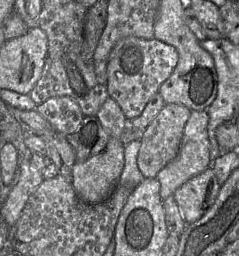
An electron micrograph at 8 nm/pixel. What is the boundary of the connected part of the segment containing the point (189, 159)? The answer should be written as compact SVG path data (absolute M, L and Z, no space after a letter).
M191 110L178 155L156 177L161 184L160 195L163 200L173 197L184 183L211 167L208 122L206 110Z

